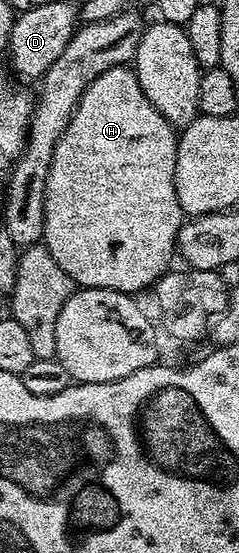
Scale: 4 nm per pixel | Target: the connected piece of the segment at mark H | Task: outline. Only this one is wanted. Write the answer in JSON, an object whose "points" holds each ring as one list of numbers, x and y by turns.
{"points":[[129,66,113,67,108,73,100,73,96,81,92,81,86,87,86,92,80,97,60,141,54,146,52,153,52,165,48,169,48,181,46,182,46,200,44,201,44,233,42,242,46,244,48,253,56,260,56,265,72,277,72,281,79,288,103,287,109,291,125,291,127,293,139,293,145,289,153,288,161,275,171,270,173,259,176,259,178,246,178,230,184,222,184,212,180,201,176,197,176,185,174,174,176,173,176,149,178,148,178,135,175,128,170,126,166,118,158,112,144,97,144,89,140,89,138,76]]}

